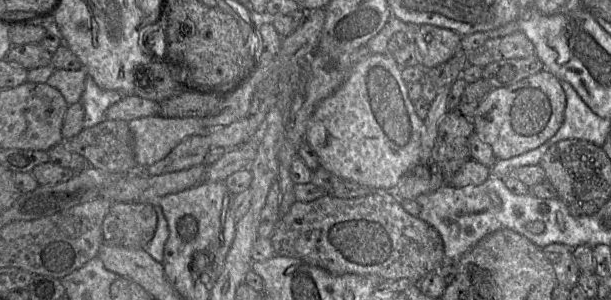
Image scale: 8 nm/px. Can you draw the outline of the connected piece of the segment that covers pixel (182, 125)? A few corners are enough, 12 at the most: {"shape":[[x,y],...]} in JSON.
{"shape":[[153,115],[128,125],[138,166],[207,130],[200,117]]}

